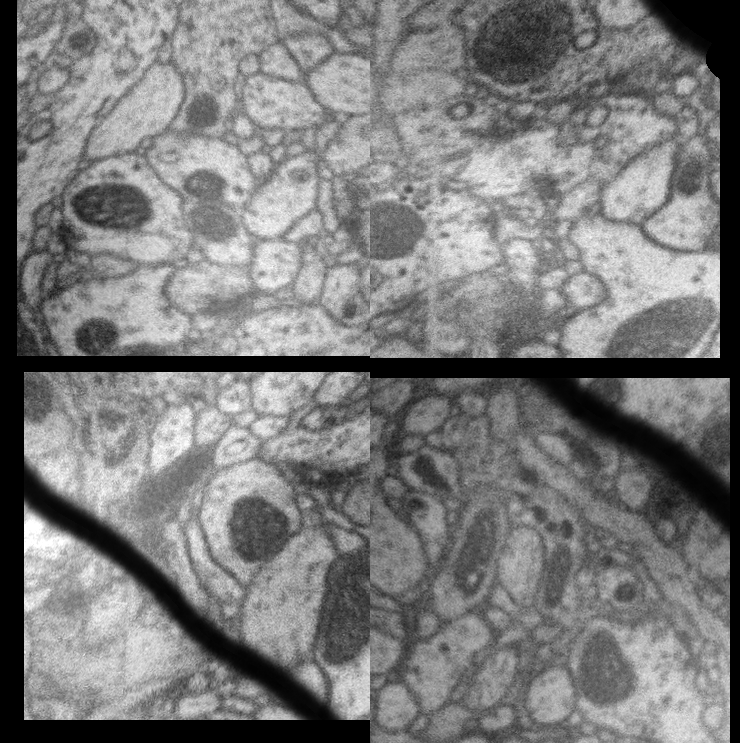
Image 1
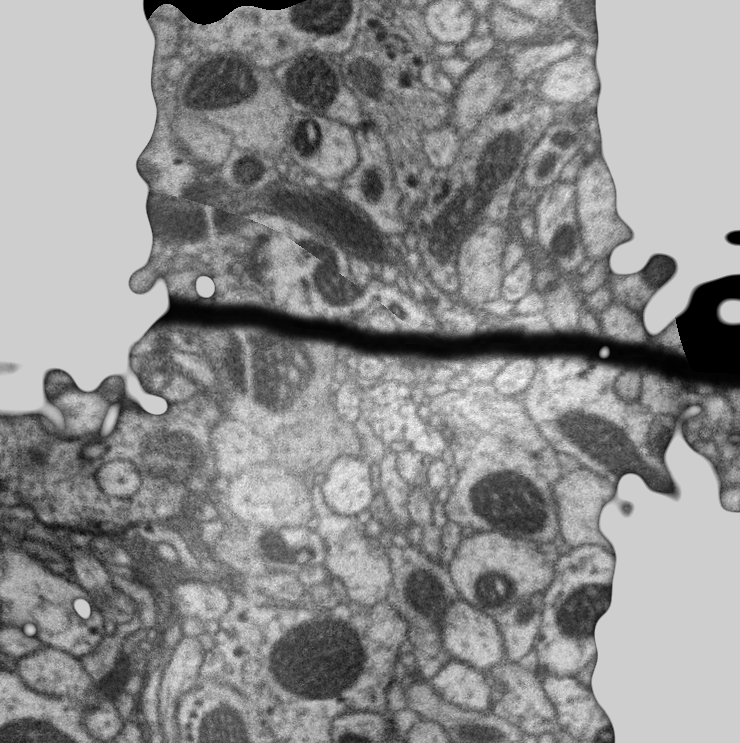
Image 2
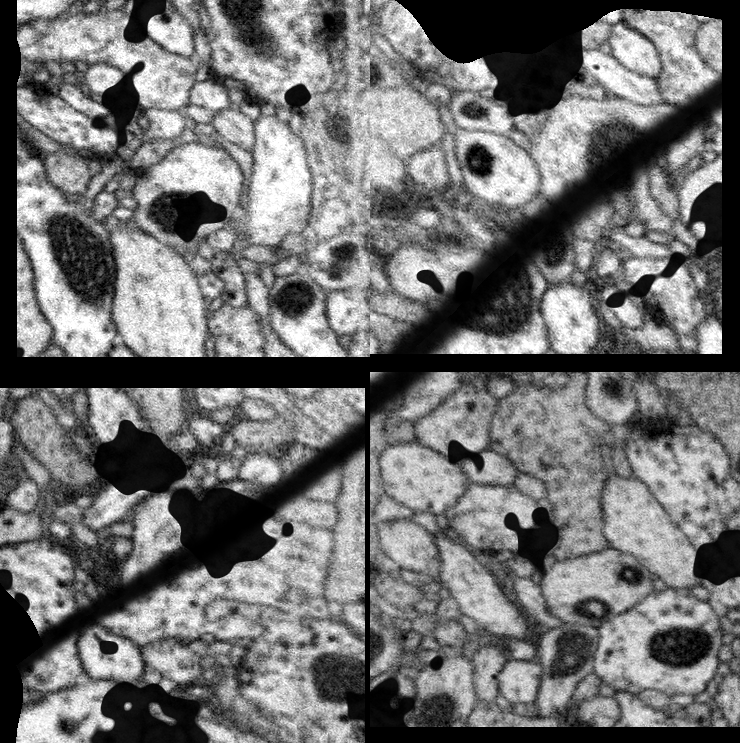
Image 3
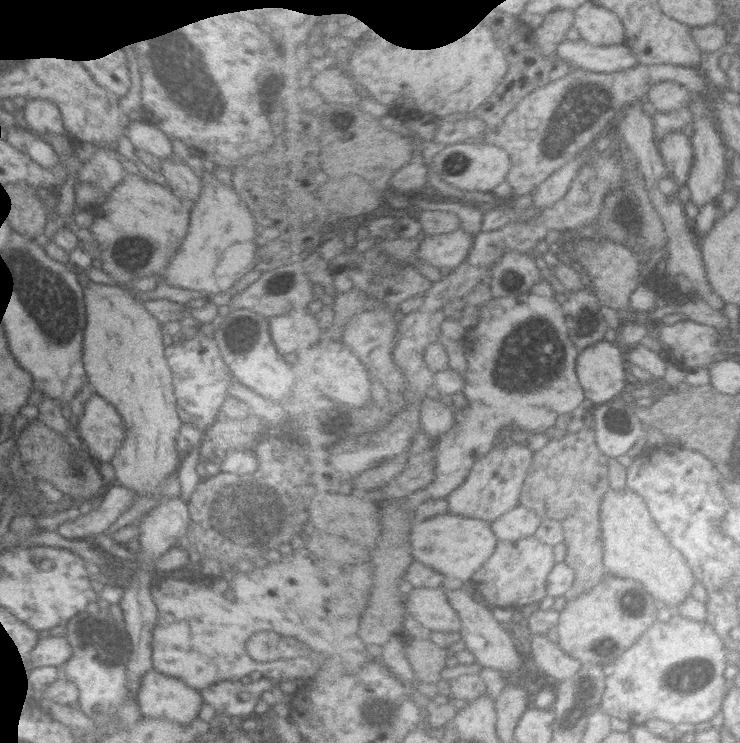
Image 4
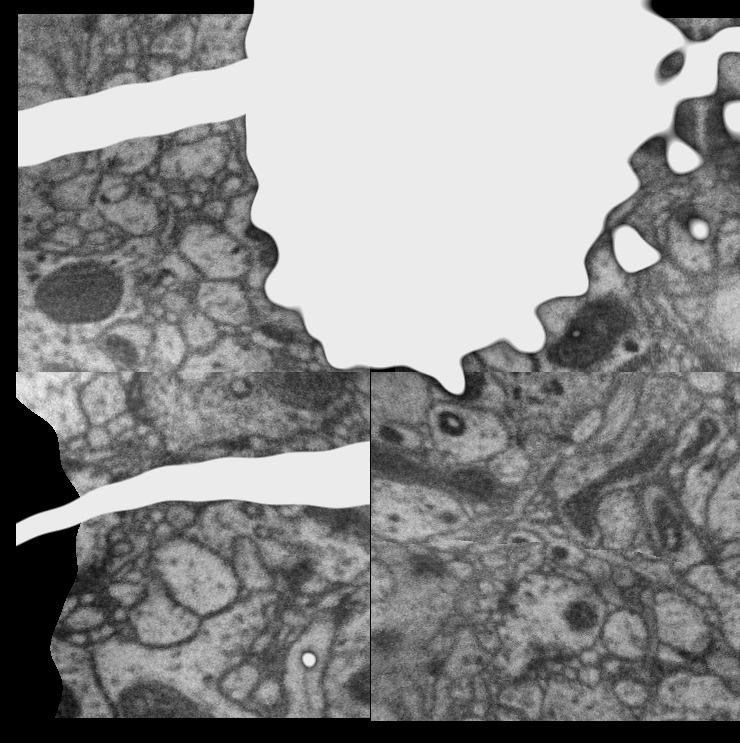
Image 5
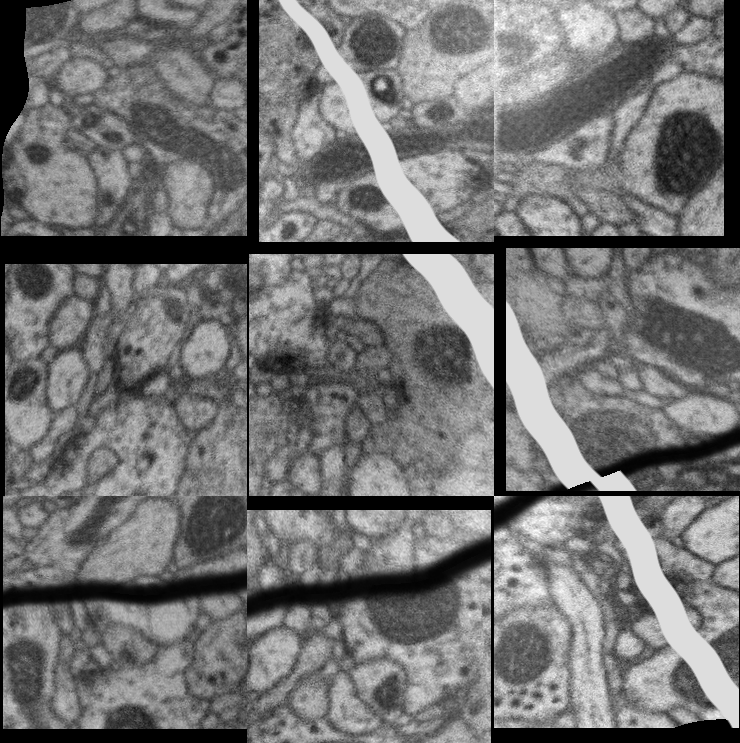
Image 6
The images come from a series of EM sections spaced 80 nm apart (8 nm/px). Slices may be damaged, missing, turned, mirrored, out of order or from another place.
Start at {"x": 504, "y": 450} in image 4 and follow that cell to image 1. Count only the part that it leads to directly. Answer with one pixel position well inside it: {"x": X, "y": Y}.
{"x": 306, "y": 49}

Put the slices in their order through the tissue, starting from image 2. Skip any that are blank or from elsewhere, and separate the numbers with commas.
2, 6, 5, 1, 3, 4

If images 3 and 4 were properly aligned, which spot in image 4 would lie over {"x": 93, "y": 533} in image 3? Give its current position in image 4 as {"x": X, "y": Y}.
{"x": 99, "y": 532}

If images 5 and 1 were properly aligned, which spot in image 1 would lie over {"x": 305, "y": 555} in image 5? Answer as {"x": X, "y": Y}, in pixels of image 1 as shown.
{"x": 538, "y": 166}

